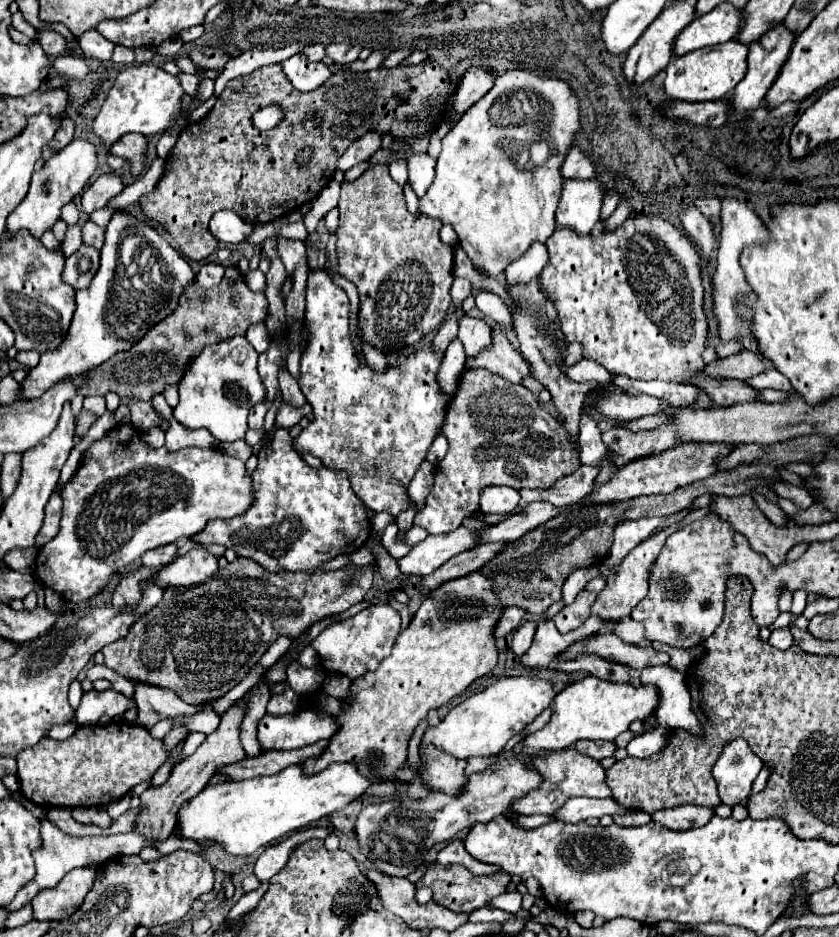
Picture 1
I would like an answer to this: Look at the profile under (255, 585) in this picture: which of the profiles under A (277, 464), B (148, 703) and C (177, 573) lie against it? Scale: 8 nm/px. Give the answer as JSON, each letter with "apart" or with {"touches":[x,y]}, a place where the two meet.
{"A":{"touches":[276,572]},"B":{"touches":[167,689]},"C":{"touches":[193,583]}}

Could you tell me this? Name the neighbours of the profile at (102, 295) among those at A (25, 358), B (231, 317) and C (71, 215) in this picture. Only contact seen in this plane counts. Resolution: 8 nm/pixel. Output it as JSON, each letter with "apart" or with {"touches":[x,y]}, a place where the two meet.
{"A":{"touches":[37,362]},"B":{"touches":[145,332]},"C":"apart"}

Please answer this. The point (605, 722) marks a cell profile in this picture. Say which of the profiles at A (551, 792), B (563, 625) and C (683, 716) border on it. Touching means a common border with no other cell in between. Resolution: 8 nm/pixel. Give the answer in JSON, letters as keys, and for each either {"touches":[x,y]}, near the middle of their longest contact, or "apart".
{"A":{"touches":[552,749]},"B":"apart","C":{"touches":[657,691]}}

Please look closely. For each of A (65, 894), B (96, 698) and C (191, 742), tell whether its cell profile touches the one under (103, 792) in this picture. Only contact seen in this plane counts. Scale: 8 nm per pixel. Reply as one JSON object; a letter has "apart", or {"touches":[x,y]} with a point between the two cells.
{"A":"apart","B":{"touches":[88,724]},"C":{"touches":[179,752]}}

